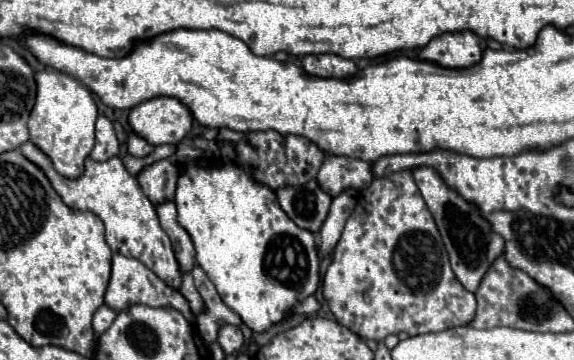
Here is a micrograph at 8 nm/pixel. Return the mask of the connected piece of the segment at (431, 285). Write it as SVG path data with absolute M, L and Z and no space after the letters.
M411 171L377 177L359 193L357 207L343 229L333 261L323 277L323 295L337 323L349 327L359 337L375 341L383 341L387 335L397 335L401 331L423 335L465 325L473 319L477 303L475 295L465 291L453 275L439 229L413 181Z

